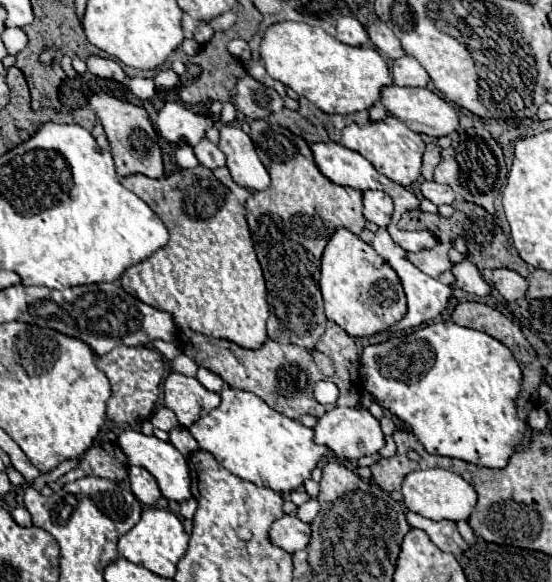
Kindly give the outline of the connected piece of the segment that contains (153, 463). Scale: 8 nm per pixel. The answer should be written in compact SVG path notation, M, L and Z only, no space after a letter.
M128 429L128 431L122 431L120 437L118 437L118 445L120 449L124 451L124 455L128 457L128 463L130 465L136 465L136 467L144 467L146 471L150 471L154 475L154 479L158 481L158 487L162 491L162 495L168 499L168 501L186 501L186 499L192 499L192 493L190 493L190 471L188 471L188 463L186 459L182 457L182 453L172 445L172 443L166 443L166 441L160 441L156 439L154 435L144 435L140 431L134 431L134 429Z

